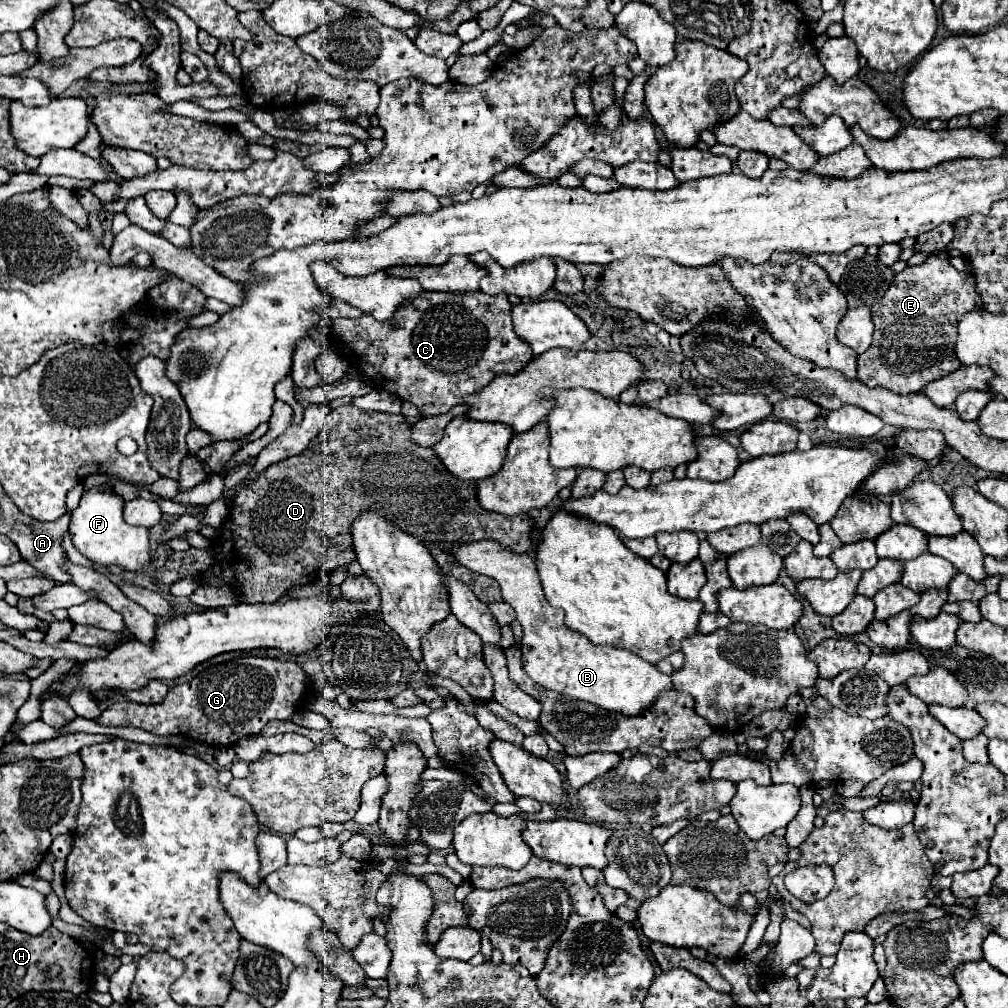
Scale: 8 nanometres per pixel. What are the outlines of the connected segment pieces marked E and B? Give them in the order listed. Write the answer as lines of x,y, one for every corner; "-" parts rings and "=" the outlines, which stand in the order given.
943,250
941,254
929,256
919,266
909,266
903,272
895,274
893,284
885,292
885,296
871,306
875,334
873,342
857,360
857,376
869,388
887,388
895,394
909,396
909,392
923,392
925,384
947,376
949,372
957,372
963,364
953,356
953,344
957,340
957,320
965,312
973,312
973,308
983,308
981,296
975,290
975,280
967,272
959,272
951,266
949,254
=
495,540
451,546
451,552
469,570
491,576
501,584
503,600
513,606
517,620
523,626
523,670
539,686
623,716
645,712
661,692
673,690
671,676
659,672
655,664
649,664
623,648
595,646
579,632
567,628
561,608
553,608
545,602
535,562
529,554
513,554

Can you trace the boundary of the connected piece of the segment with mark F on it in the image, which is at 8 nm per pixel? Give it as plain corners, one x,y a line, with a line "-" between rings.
91,488
83,492
79,506
73,510
69,534
73,546
95,564
121,566
129,572
143,572
151,562
149,530
143,526
129,526
123,520
123,498
111,490

